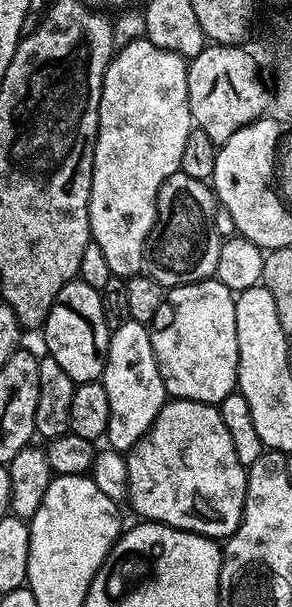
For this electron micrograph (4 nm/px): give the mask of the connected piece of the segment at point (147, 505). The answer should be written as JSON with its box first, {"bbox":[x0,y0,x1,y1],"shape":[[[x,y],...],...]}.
{"bbox":[127,398,247,541],"shape":[[[170,398],[153,422],[152,429],[127,453],[127,469],[127,501],[141,514],[142,520],[166,523],[168,527],[193,531],[196,535],[218,541],[224,541],[237,532],[245,508],[247,469],[239,461],[235,444],[231,442],[231,433],[227,433],[227,425],[223,425],[221,412],[214,404]]]}

